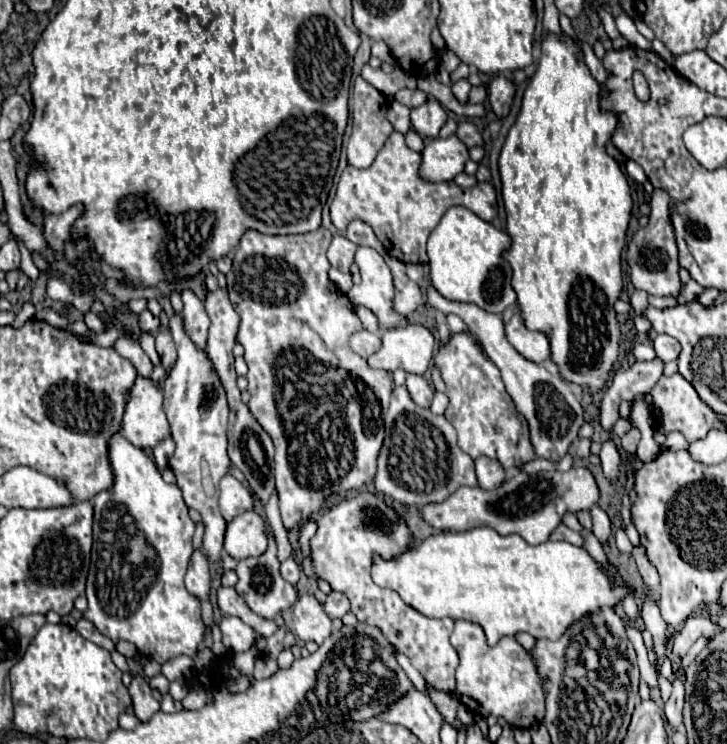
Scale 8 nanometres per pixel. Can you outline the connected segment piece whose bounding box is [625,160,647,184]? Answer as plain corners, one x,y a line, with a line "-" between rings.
629,160
627,164
625,164
625,170
627,170
627,174
635,180
635,182
639,182
639,184
643,184
643,182
647,182
647,176
645,176
645,172
643,172
643,168
637,164
637,162
633,162
633,160

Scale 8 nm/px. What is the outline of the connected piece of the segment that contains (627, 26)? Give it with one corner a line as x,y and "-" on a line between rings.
621,14
621,16
617,16
615,20
617,20
617,28
619,28
621,36
623,36
629,44
639,46
639,48
643,48
643,50
651,48
651,42
649,42
645,36
641,36
641,34
637,32
637,28
635,28
635,24
633,24
633,20
631,20
629,16

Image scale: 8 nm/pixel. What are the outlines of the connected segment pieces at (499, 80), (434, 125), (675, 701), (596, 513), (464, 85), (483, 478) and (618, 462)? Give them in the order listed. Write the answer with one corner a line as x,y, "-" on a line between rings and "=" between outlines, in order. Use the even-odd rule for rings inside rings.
495,76
489,84
489,108
497,118
505,118
509,114
511,102
515,96
515,86
507,76
=
429,98
423,106
411,110
411,124
423,138
437,138
445,122
447,112
435,98
=
679,676
675,682
673,682
673,692
671,692
671,698
665,702
665,720
671,728
677,728
681,722
683,722
683,716
681,716
681,710
683,710
683,694
685,694
685,676
=
593,506
591,518
593,518
593,534
599,538
599,542
605,542
611,536
611,520
607,512
601,506
=
457,80
453,82
453,94
459,98
459,102
467,102
467,96
469,96
469,90
471,90
471,84
467,80
=
481,456
475,460
475,468
479,486
483,490
495,490
497,486
501,486
501,482
505,482
505,468
497,460
=
607,440
605,444
601,444
601,452
599,452
599,458
601,458
601,464
603,464
603,472
605,476
615,482
621,468
623,468
623,458
615,446
613,440

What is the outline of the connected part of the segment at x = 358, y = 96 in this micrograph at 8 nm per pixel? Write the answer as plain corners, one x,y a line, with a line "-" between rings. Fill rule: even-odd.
361,76
355,78
353,100
355,100
355,106
353,106
353,134
351,134
349,144
347,144
347,160
355,168
369,168
373,164
377,152
383,148
385,140
389,138
389,134
393,132
393,126
387,120
389,102
379,90
369,86
369,82
365,82

